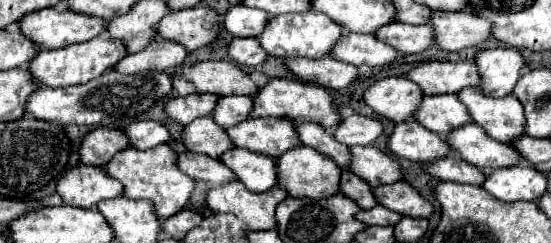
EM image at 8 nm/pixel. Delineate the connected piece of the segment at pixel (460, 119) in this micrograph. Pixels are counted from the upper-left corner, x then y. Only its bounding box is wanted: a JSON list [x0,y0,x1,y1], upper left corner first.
[416,95,472,137]

